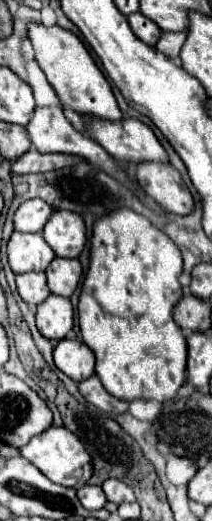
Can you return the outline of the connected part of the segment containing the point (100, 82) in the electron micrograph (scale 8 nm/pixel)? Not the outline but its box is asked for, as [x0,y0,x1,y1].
[27,21,123,119]

